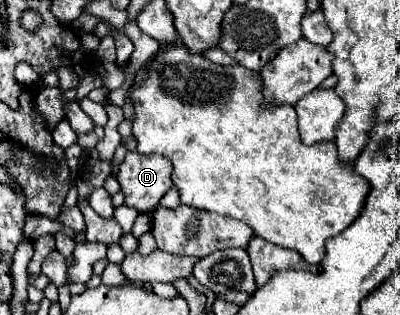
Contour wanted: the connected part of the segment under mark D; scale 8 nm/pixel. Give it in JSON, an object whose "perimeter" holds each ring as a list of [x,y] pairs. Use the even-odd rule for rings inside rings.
{"perimeter":[[[128,152],[118,170],[118,182],[126,196],[126,204],[138,212],[150,214],[172,188],[172,164],[164,156],[140,156]]]}

